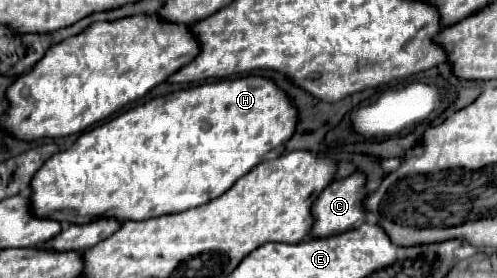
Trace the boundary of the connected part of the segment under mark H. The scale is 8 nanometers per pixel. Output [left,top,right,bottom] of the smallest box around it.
[29,77,297,223]

